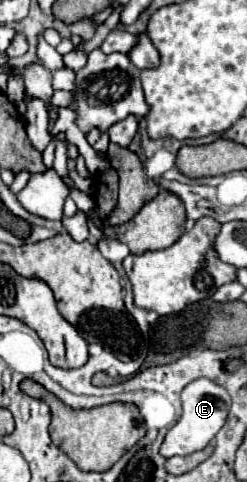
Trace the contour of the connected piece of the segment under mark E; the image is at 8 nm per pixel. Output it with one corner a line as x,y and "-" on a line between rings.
198,378
198,380
190,382
182,390
182,416
168,430
168,434
166,434
166,438
160,446
160,454
164,458
174,458
174,456
188,456
192,452
206,448
208,442
224,426
228,410
230,410
230,394
222,386
218,386
218,384
214,384
212,380
206,380
206,378

